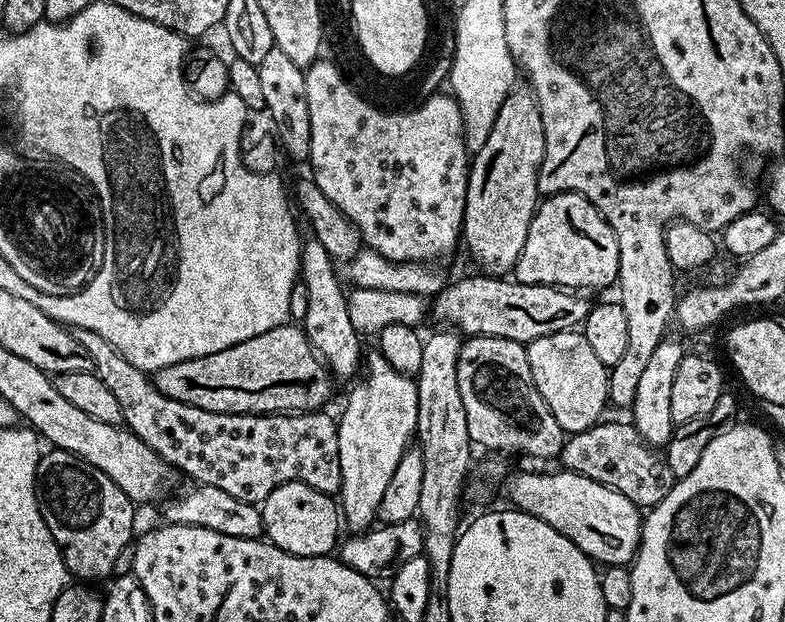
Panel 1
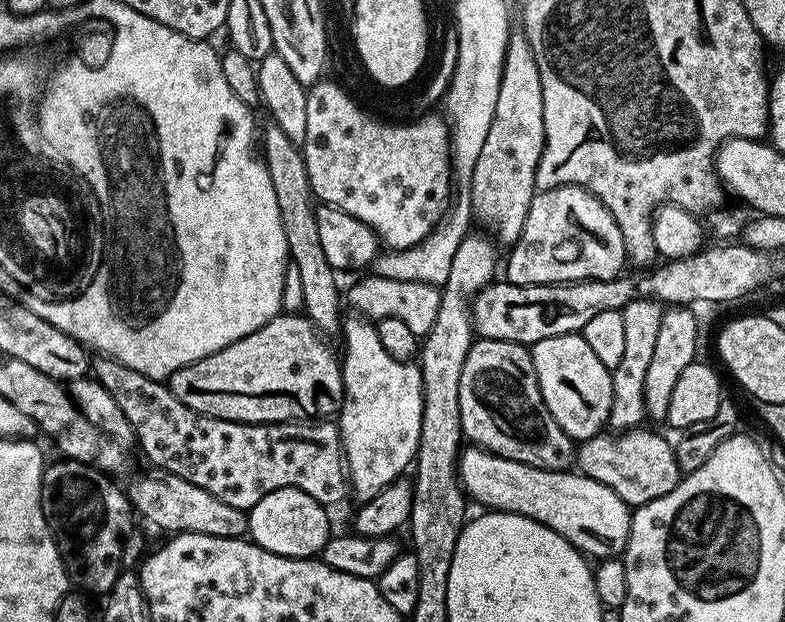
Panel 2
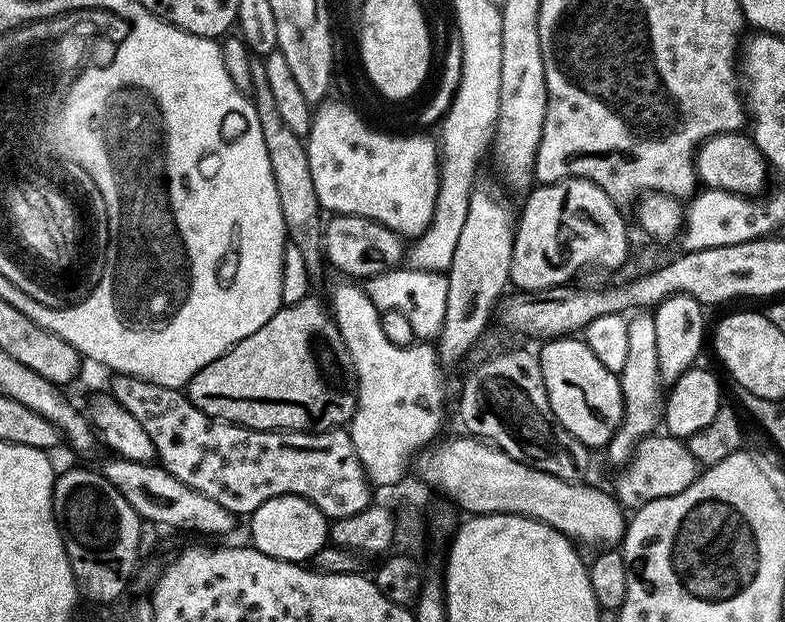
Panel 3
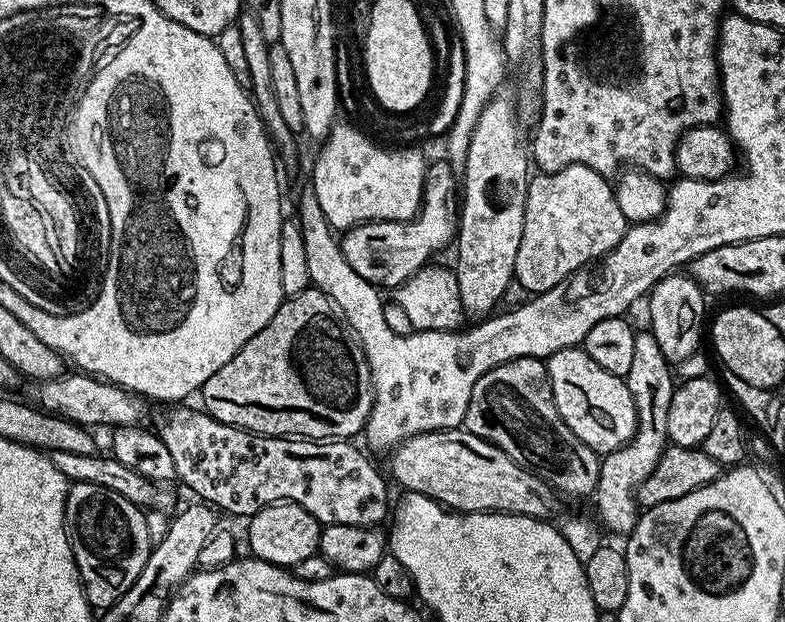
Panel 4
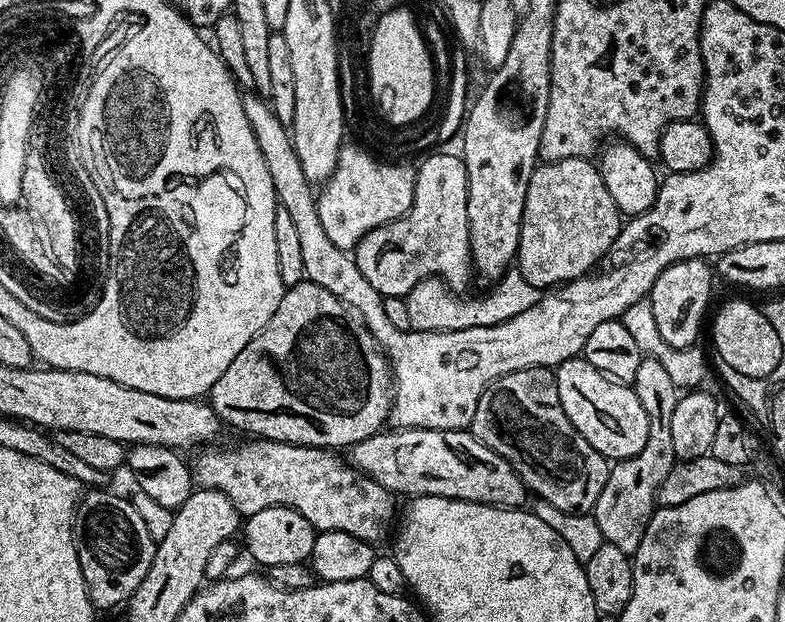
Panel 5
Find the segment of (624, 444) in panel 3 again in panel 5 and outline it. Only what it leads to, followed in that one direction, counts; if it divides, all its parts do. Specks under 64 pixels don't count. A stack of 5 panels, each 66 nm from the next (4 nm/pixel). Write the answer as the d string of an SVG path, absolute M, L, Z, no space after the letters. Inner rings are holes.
M651 358L641 359L638 374L634 374L630 386L638 394L642 410L646 410L646 446L642 446L638 454L625 460L617 460L609 467L606 486L602 486L602 494L598 494L598 502L593 506L590 515L597 522L604 543L618 546L618 550L623 552L635 554L642 542L642 534L646 534L646 526L658 507L658 486L662 486L662 478L666 478L666 474L670 474L672 467L678 463L674 454L674 434L670 431L678 389L674 386L670 374L666 374L662 362Z

